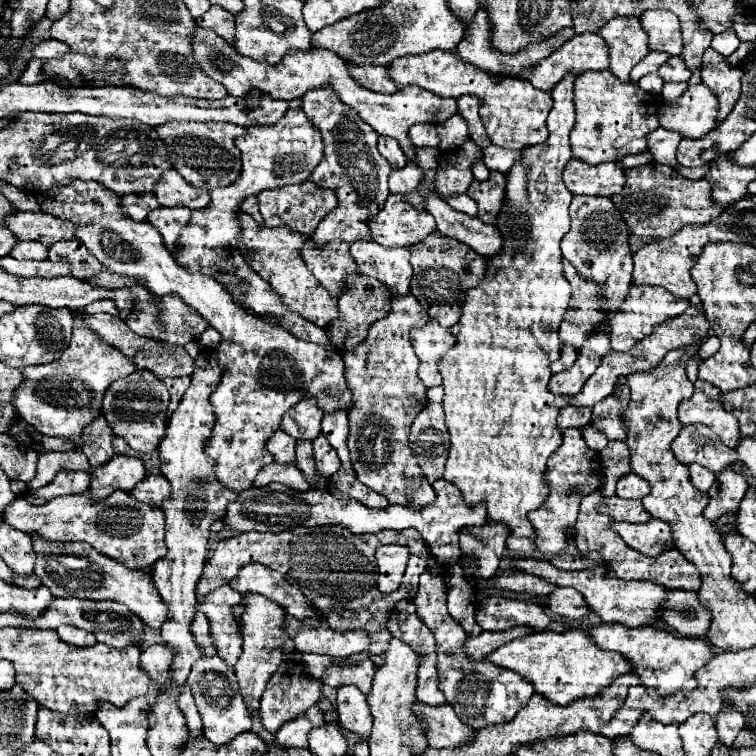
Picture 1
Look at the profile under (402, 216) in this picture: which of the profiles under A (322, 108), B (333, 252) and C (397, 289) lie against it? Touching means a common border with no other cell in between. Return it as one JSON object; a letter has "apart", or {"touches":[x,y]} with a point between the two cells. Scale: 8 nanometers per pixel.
{"A":{"touches":[374,216]},"B":"apart","C":{"touches":[388,249]}}

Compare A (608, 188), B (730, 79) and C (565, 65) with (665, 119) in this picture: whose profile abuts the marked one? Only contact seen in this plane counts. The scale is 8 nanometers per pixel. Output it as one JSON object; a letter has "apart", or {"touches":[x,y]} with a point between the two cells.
{"A":"apart","B":{"touches":[715,98]},"C":"apart"}

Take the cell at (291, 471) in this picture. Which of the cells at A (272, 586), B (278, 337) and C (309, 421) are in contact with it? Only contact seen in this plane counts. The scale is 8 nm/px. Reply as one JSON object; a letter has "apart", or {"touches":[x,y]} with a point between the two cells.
{"A":"apart","B":{"touches":[257,472]},"C":"apart"}

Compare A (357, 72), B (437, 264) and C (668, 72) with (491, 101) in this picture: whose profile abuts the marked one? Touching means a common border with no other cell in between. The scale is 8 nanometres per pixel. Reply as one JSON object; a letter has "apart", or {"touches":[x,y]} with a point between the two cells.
{"A":{"touches":[390,78]},"B":"apart","C":"apart"}

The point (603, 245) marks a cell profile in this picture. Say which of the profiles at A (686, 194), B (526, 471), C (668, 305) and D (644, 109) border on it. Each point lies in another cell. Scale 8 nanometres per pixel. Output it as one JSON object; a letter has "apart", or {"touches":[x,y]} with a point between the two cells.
{"A":{"touches":[621,216]},"B":{"touches":[569,227]},"C":{"touches":[614,312]},"D":"apart"}

